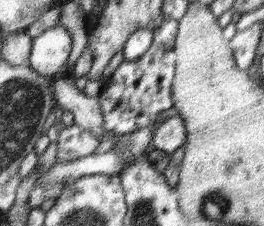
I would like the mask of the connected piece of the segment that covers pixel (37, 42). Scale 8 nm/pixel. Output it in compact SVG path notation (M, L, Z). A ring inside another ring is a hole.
M61 24L45 30L32 40L32 50L27 64L41 75L55 78L55 72L67 62L71 40Z

